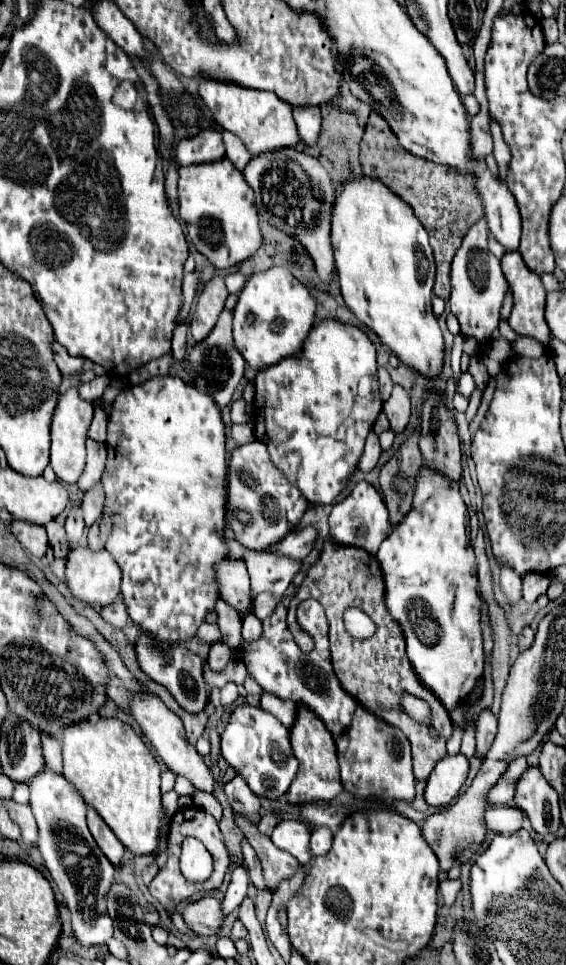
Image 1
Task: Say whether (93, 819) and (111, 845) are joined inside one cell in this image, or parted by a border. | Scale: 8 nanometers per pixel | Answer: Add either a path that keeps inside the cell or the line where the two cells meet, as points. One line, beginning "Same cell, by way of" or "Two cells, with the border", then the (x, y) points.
Same cell, by way of (101, 840)

